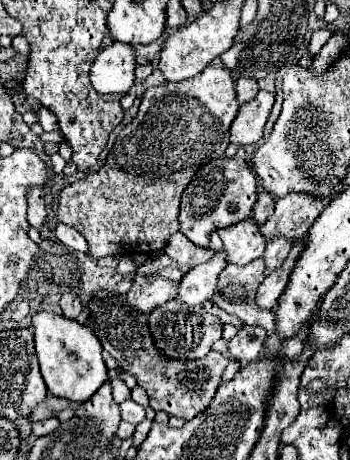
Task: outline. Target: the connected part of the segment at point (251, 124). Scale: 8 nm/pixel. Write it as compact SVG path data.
M259 90L259 94L239 108L237 118L231 124L233 144L255 144L263 136L263 126L273 108L275 94Z

